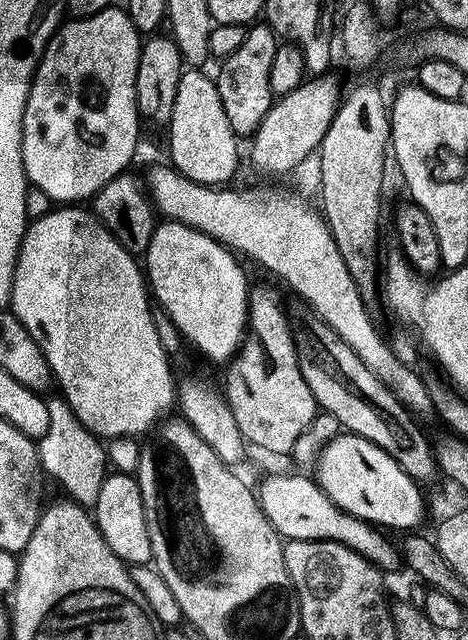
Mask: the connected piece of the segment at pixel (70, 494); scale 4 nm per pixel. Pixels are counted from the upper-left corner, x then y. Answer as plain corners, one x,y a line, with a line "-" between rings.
49,397
48,430
39,437
38,460
43,473
52,476
67,491
67,497
85,508
92,508
100,494
100,486
108,472
108,461
103,443
76,418
75,412
63,397

